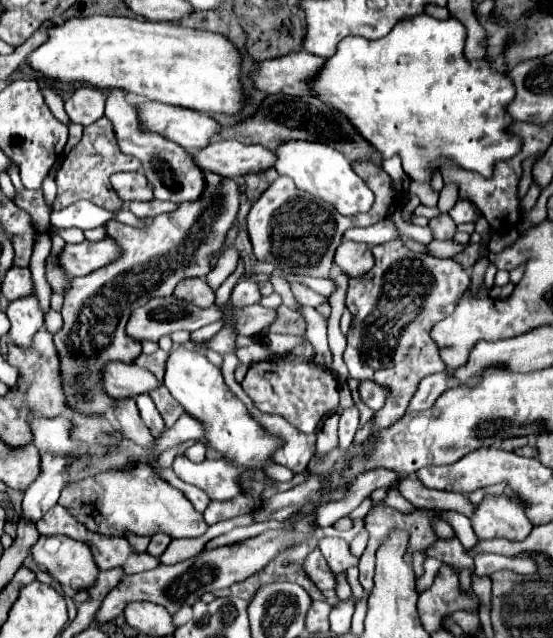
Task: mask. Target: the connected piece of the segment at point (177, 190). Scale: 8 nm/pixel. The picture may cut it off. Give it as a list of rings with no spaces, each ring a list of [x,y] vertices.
[[[121,88],[109,90],[109,96],[105,98],[105,116],[113,124],[113,130],[115,130],[117,144],[119,144],[121,152],[131,154],[131,156],[141,160],[143,174],[151,182],[153,194],[155,194],[157,200],[169,200],[169,202],[181,204],[181,202],[197,200],[201,196],[205,180],[203,180],[203,172],[193,164],[191,152],[181,148],[179,144],[173,144],[171,140],[163,140],[163,136],[157,134],[157,132],[149,132],[137,120],[137,106],[127,102],[127,92],[125,90],[121,90]]]

